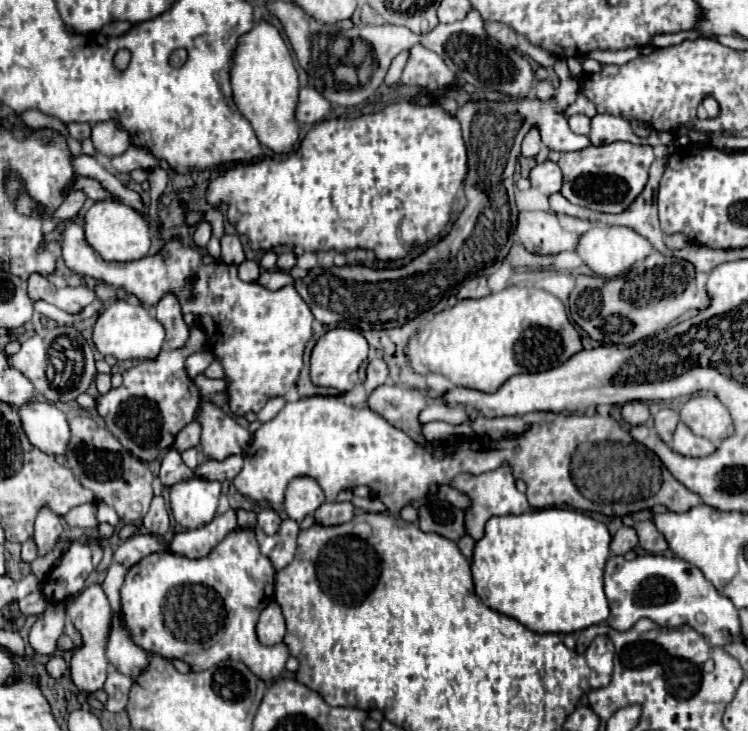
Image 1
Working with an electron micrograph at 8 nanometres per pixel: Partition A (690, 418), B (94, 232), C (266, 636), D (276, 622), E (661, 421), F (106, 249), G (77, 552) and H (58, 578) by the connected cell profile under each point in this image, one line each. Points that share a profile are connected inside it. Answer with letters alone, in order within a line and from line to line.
A
B F
C D
E
G H

